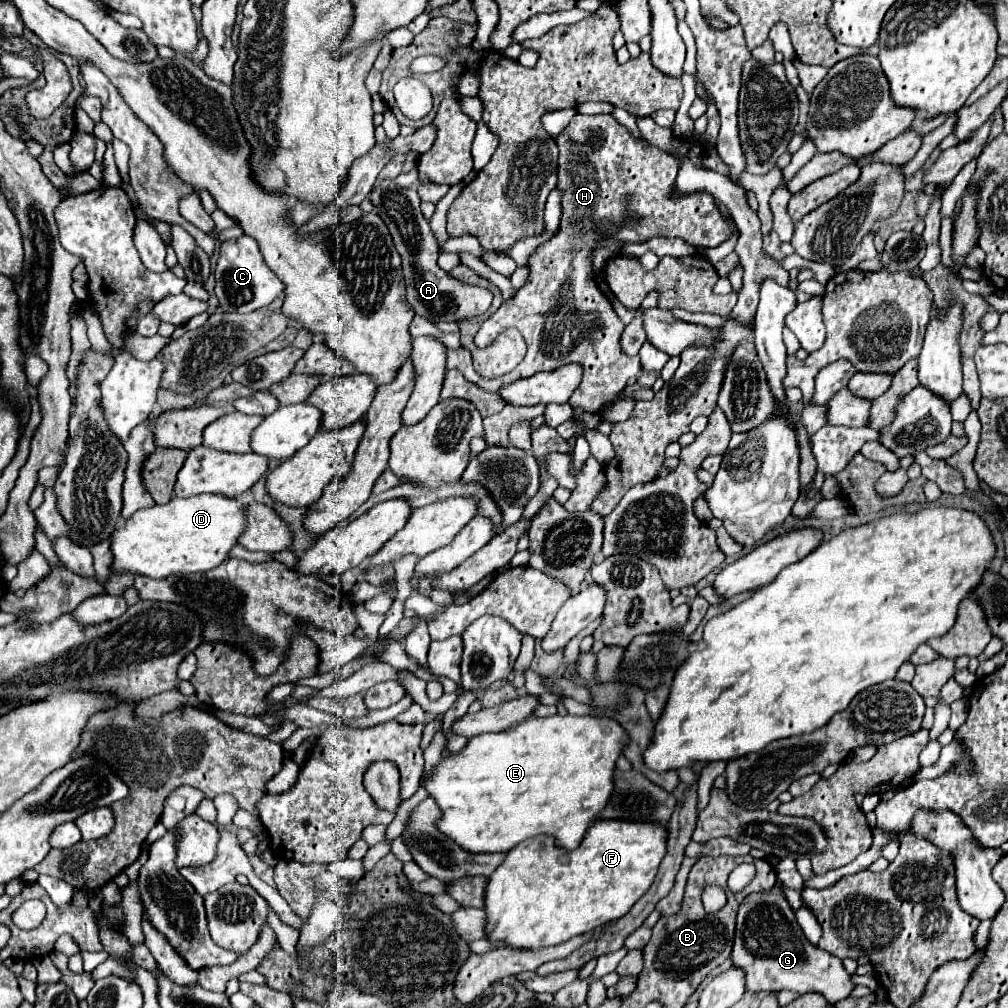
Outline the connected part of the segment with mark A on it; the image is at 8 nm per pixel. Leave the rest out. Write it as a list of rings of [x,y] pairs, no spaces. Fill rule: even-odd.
[[[381,181],[371,191],[371,201],[375,211],[381,215],[389,233],[395,241],[395,249],[403,259],[403,275],[407,283],[407,303],[415,309],[417,315],[427,317],[429,321],[453,321],[461,323],[471,317],[483,315],[493,301],[493,295],[487,289],[469,285],[451,277],[437,265],[437,251],[439,245],[429,229],[429,221],[423,217],[419,209],[419,195],[415,189],[405,189],[389,181]]]

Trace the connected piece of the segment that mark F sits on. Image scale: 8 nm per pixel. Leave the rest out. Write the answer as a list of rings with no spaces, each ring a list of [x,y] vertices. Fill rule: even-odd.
[[[597,819],[583,837],[583,843],[567,851],[555,845],[555,837],[537,835],[515,845],[505,861],[495,869],[487,883],[485,911],[487,911],[487,939],[505,941],[509,947],[539,949],[563,943],[575,935],[587,933],[599,925],[607,925],[623,917],[639,897],[643,897],[655,875],[657,867],[667,855],[669,829],[655,821],[629,821],[629,819]]]

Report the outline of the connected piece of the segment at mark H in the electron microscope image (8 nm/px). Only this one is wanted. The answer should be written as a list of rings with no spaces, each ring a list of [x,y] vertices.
[[[577,113],[565,131],[561,131],[557,137],[553,137],[559,147],[559,173],[557,173],[557,191],[561,191],[561,223],[555,235],[541,243],[535,253],[527,261],[529,279],[527,283],[515,291],[511,299],[505,299],[483,325],[479,331],[479,347],[489,347],[499,333],[503,333],[509,327],[515,327],[525,343],[527,343],[527,355],[525,359],[507,375],[495,377],[495,379],[483,379],[471,363],[471,357],[467,357],[467,349],[449,349],[447,353],[446,367],[459,369],[467,381],[487,389],[491,393],[497,393],[501,387],[515,383],[517,379],[531,377],[537,371],[553,371],[567,363],[579,363],[583,365],[583,381],[577,387],[577,391],[571,395],[569,405],[571,407],[583,407],[585,411],[597,413],[601,411],[613,397],[619,393],[628,379],[639,377],[642,373],[638,355],[628,357],[621,351],[620,337],[625,325],[615,317],[615,311],[611,309],[611,303],[607,297],[599,291],[597,281],[593,277],[593,253],[595,253],[595,235],[611,235],[617,241],[623,243],[643,243],[651,237],[681,237],[689,245],[695,247],[717,247],[723,241],[729,241],[737,233],[737,225],[733,219],[725,217],[719,207],[715,205],[715,199],[707,193],[693,193],[683,199],[673,199],[673,183],[675,175],[679,171],[679,165],[683,159],[689,159],[695,167],[703,167],[703,145],[695,139],[685,141],[681,137],[673,137],[673,153],[663,151],[659,147],[651,147],[643,143],[641,139],[633,137],[631,131],[617,123],[613,115],[583,115]]]

